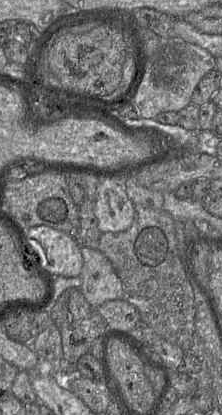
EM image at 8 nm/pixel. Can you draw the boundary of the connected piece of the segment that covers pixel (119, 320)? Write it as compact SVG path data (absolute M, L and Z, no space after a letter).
M124 299L107 301L97 310L111 331L130 332L141 321L136 307Z

